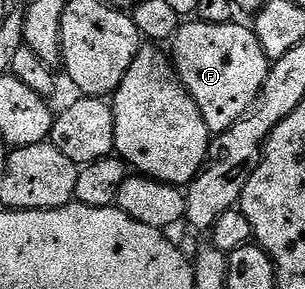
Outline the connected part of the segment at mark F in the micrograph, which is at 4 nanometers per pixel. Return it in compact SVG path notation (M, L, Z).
M195 19L179 27L172 47L174 69L196 102L211 134L227 132L253 109L262 95L262 87L272 63L264 54L253 27L246 25L245 28L241 22L205 24Z

